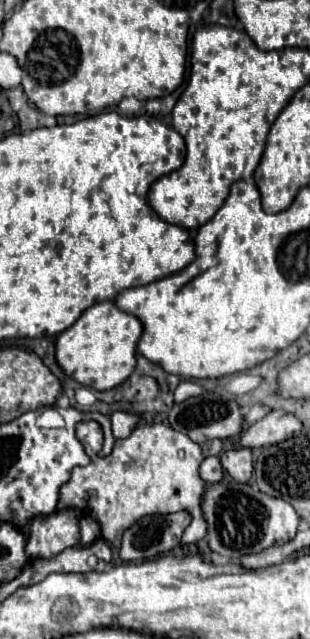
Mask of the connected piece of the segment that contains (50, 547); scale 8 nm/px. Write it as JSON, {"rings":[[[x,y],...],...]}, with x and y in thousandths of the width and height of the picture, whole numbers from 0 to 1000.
{"rings":[[[203,797],[145,809],[113,809],[100,815],[81,865],[100,875],[171,875],[184,865],[255,853],[255,803],[242,797]]]}

